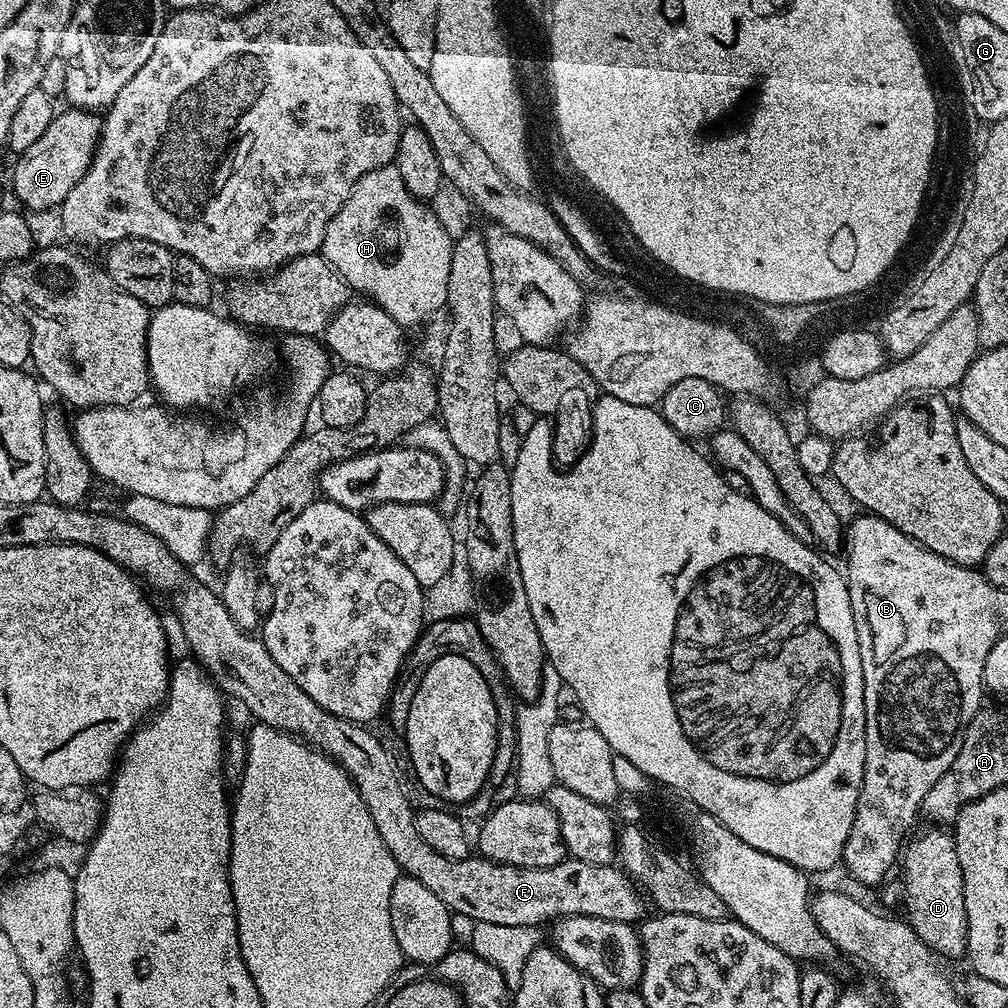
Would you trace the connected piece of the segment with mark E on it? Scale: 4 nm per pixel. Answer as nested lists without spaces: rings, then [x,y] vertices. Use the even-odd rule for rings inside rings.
[[[69,107],[67,111],[57,111],[46,134],[42,134],[42,138],[38,138],[30,150],[19,153],[17,160],[20,161],[12,172],[12,188],[17,198],[25,204],[25,209],[33,208],[36,212],[55,209],[66,194],[74,190],[78,178],[82,178],[90,166],[96,143],[100,140],[101,117],[95,111],[82,108]]]

